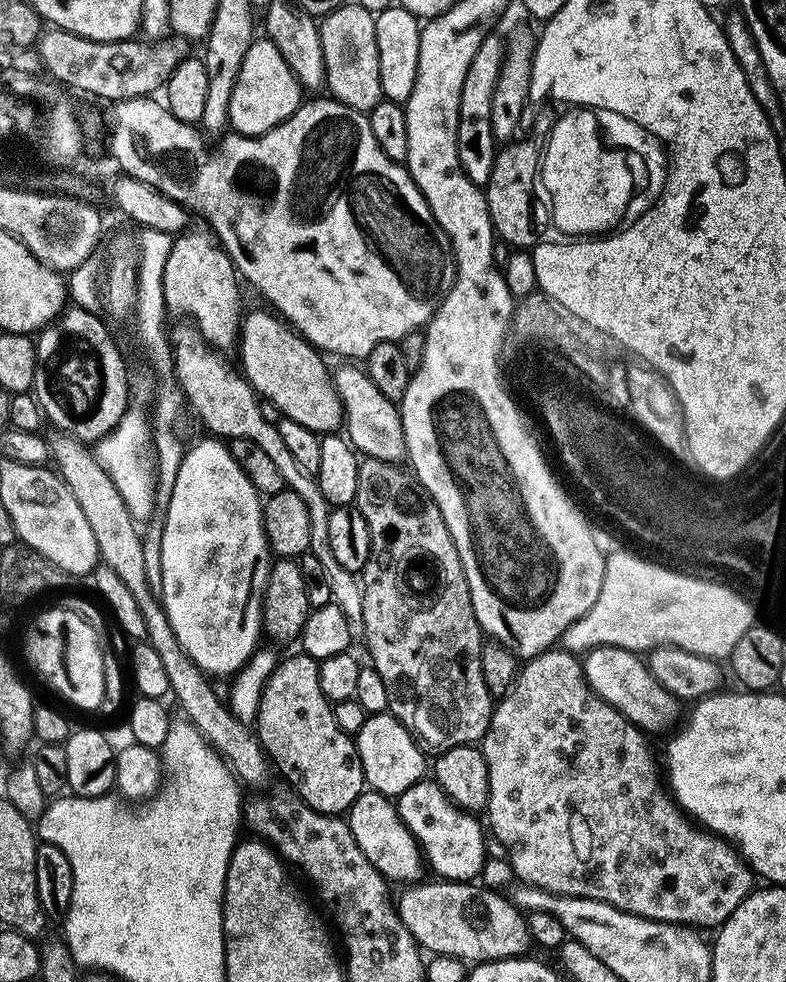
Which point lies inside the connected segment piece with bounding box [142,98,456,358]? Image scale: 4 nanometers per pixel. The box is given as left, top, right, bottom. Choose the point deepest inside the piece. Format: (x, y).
(376, 267)

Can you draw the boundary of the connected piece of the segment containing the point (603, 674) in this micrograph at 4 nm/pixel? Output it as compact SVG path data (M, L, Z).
M604 645L585 653L582 663L589 686L641 731L653 734L668 727L671 729L677 723L681 701L650 674L647 663L637 653Z

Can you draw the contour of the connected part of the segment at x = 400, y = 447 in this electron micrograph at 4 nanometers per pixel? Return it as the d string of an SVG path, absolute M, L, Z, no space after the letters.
M344 362L340 369L335 369L334 383L336 392L344 407L343 427L346 429L348 441L357 453L375 460L391 460L400 462L407 457L404 431L400 421L400 409L374 382L370 382L367 371L363 367L355 368L355 363Z

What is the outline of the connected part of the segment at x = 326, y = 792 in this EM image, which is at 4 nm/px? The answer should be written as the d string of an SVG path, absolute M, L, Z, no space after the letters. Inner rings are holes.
M305 654L281 659L260 695L254 731L271 763L289 780L291 791L328 816L347 813L366 790L356 741L334 722L332 704L318 686L319 663Z

